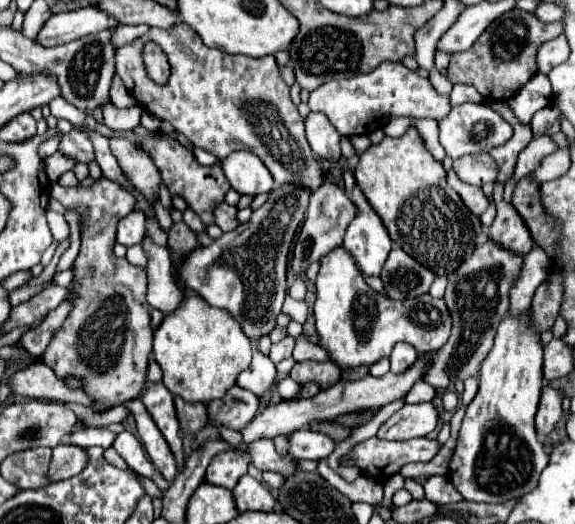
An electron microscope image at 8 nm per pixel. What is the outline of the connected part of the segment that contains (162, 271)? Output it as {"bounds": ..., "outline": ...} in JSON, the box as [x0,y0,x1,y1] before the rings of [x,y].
{"bounds":[142,234,182,312],"outline":[[[148,234],[142,240],[144,252],[148,256],[146,274],[148,274],[148,304],[150,308],[158,308],[160,312],[172,312],[180,306],[182,292],[178,290],[172,278],[172,262],[168,246],[156,244]]]}

